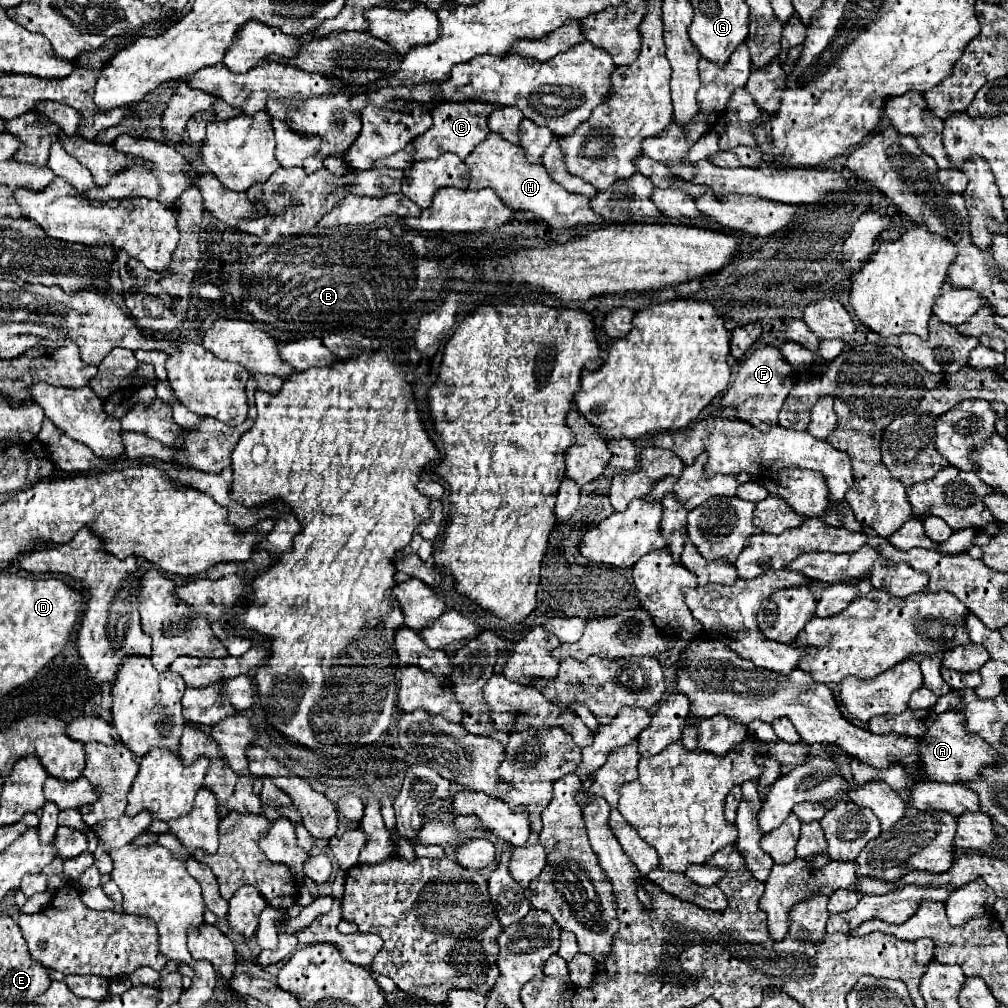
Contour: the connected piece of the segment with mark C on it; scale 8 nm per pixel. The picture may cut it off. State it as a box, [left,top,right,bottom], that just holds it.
[412,101,500,163]

